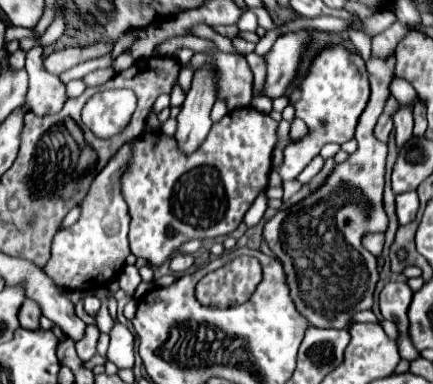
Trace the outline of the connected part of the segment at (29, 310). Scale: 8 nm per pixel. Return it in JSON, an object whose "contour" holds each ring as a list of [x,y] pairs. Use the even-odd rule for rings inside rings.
{"contour":[[[26,299],[20,313],[18,313],[18,319],[20,319],[20,325],[24,329],[38,329],[40,327],[40,317],[42,317],[42,311],[38,307],[36,301],[30,301]]]}

